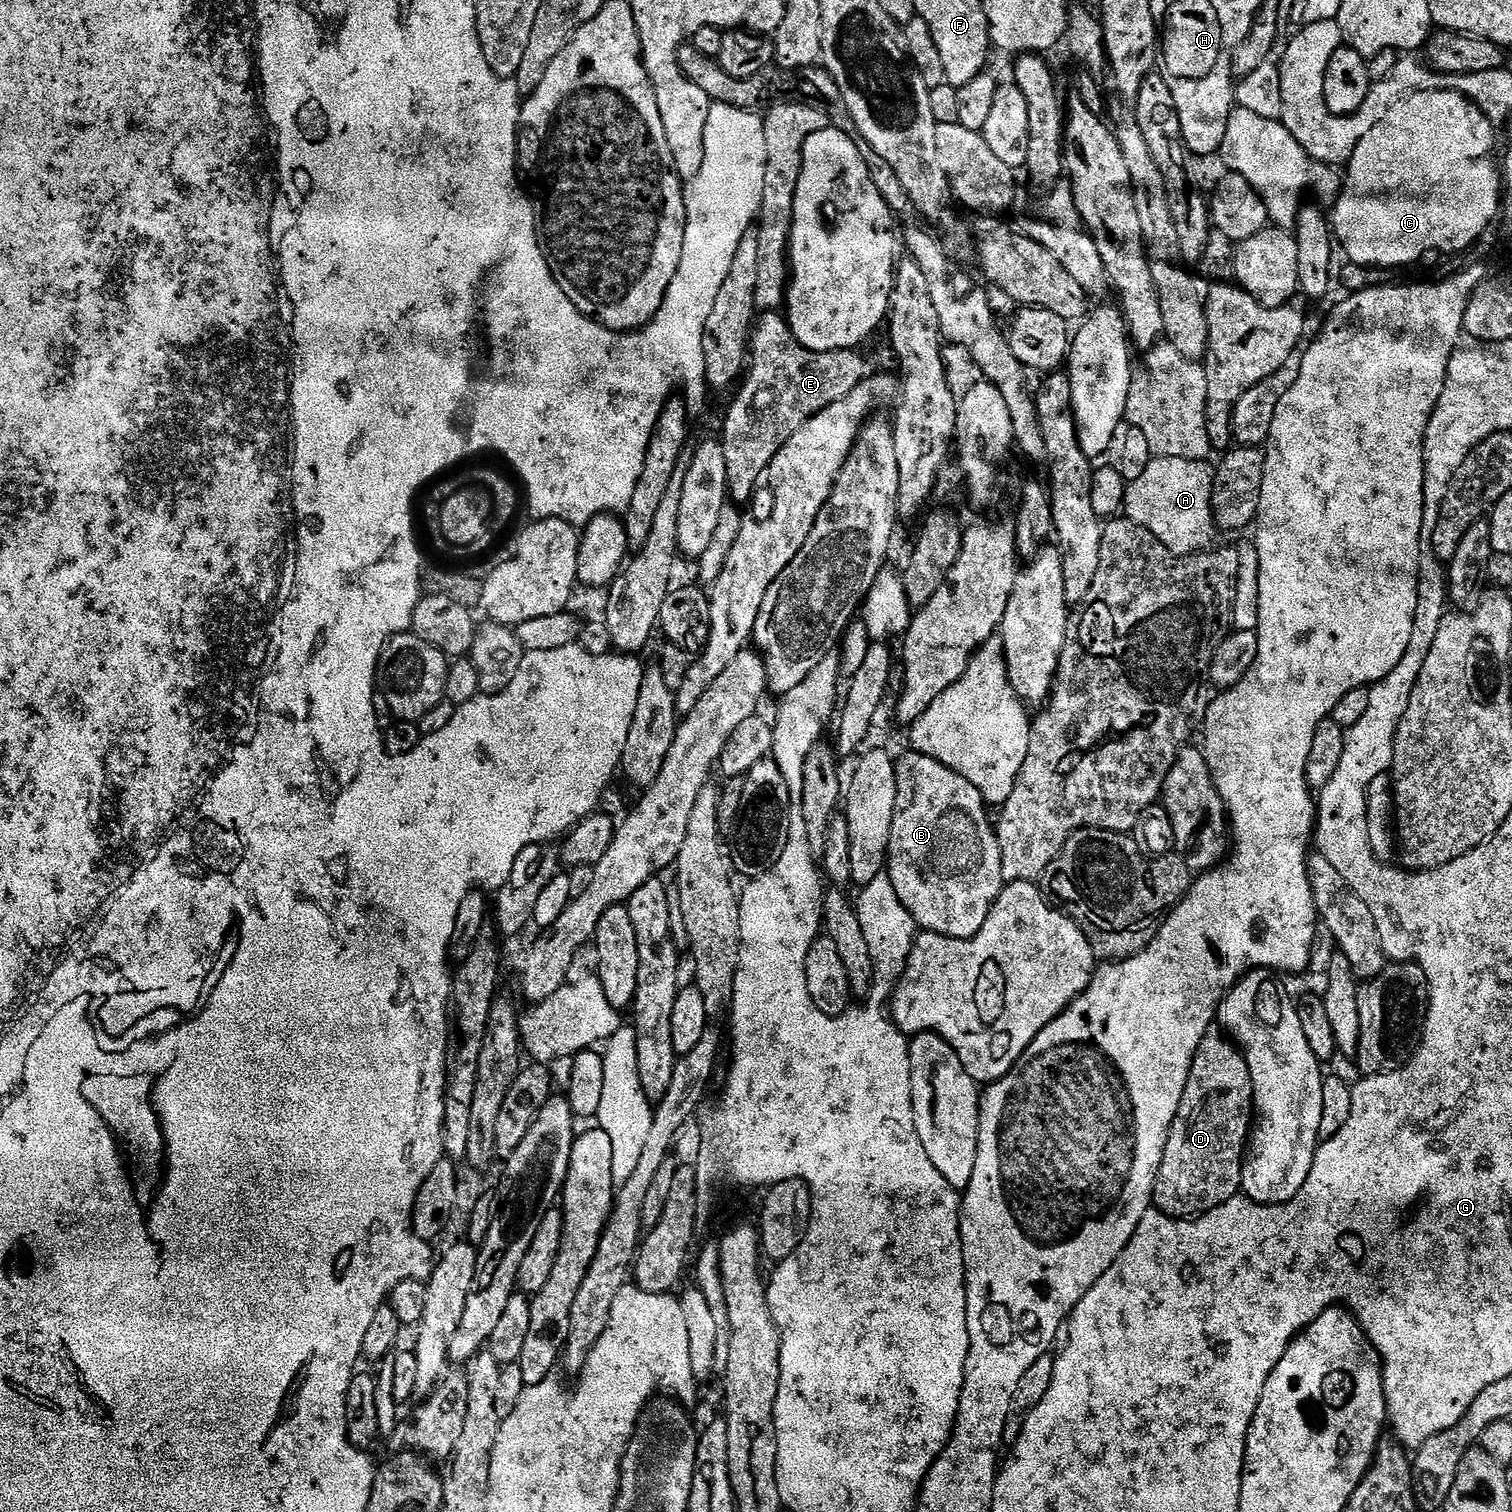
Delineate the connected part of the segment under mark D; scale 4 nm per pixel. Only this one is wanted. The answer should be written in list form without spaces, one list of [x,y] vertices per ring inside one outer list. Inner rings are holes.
[[[1213,1026],[1204,1035],[1202,1042],[1198,1042],[1182,1098],[1178,1102],[1178,1114],[1168,1131],[1156,1185],[1152,1191],[1155,1211],[1177,1218],[1195,1218],[1222,1206],[1241,1191],[1240,1166],[1250,1135],[1252,1111],[1252,1083],[1244,1058],[1235,1043],[1219,1027]]]

